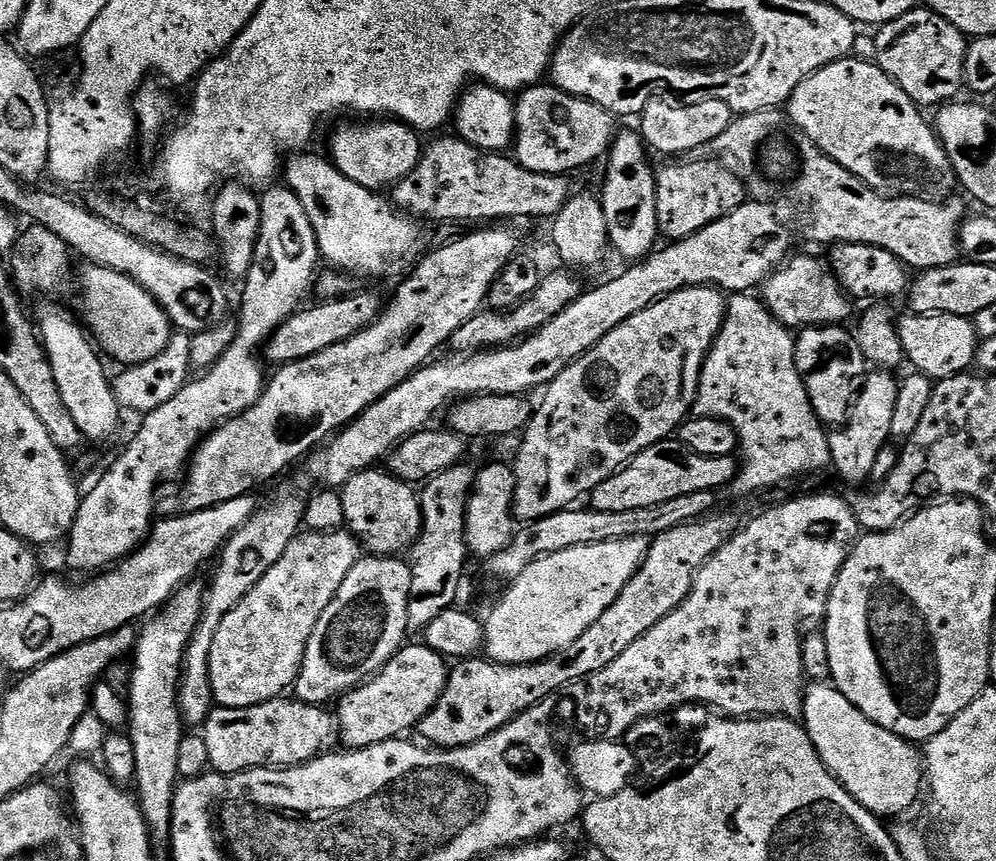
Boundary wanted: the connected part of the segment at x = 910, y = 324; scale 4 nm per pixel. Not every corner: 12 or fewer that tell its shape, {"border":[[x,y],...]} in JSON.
{"border":[[899,317],[907,363],[933,382],[967,373],[969,317]]}

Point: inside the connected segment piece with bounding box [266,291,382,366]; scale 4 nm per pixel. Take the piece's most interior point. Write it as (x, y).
(307, 332)

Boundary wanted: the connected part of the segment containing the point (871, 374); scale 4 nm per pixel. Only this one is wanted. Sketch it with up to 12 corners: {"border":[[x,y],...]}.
{"border":[[869,371],[846,423],[827,433],[848,484],[877,471],[892,434],[897,377]]}

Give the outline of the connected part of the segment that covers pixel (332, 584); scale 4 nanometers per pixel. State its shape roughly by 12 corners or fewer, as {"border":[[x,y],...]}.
{"border":[[305,531],[222,618],[222,708],[283,697],[362,548]]}

